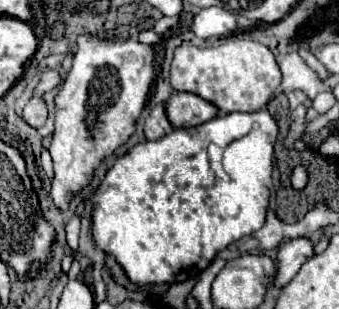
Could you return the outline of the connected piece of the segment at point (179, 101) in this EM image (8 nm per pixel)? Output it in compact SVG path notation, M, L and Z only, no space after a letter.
M178 92L166 102L166 114L174 128L192 128L212 120L218 108L196 94Z

